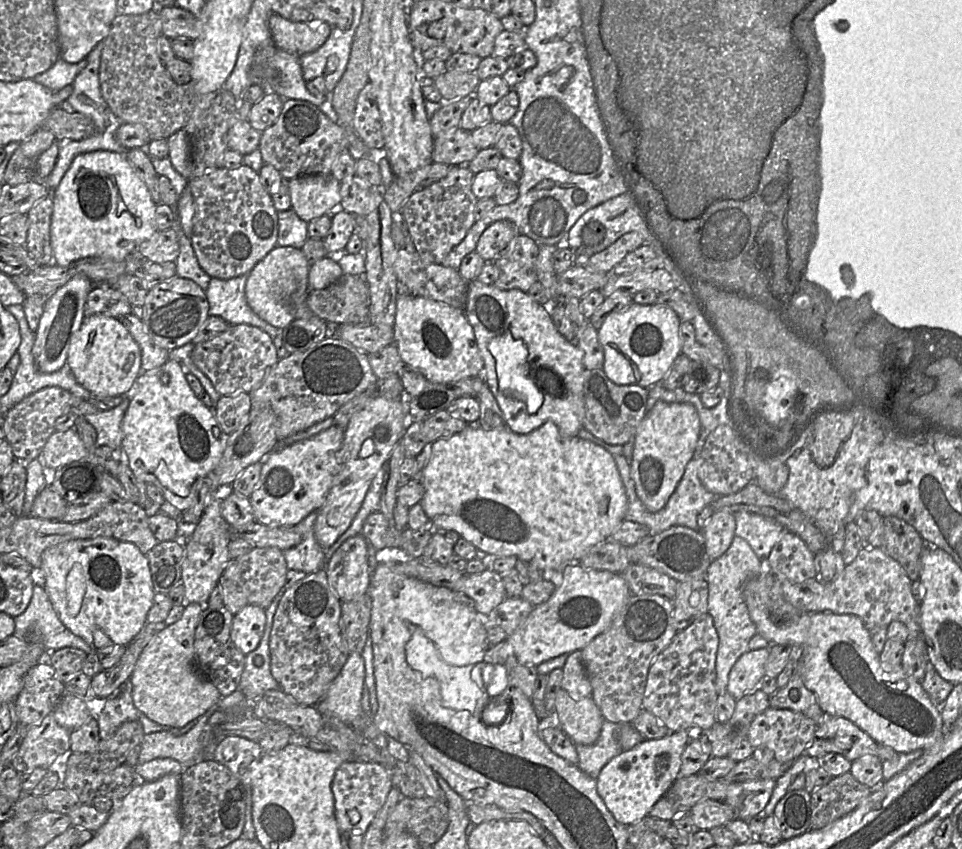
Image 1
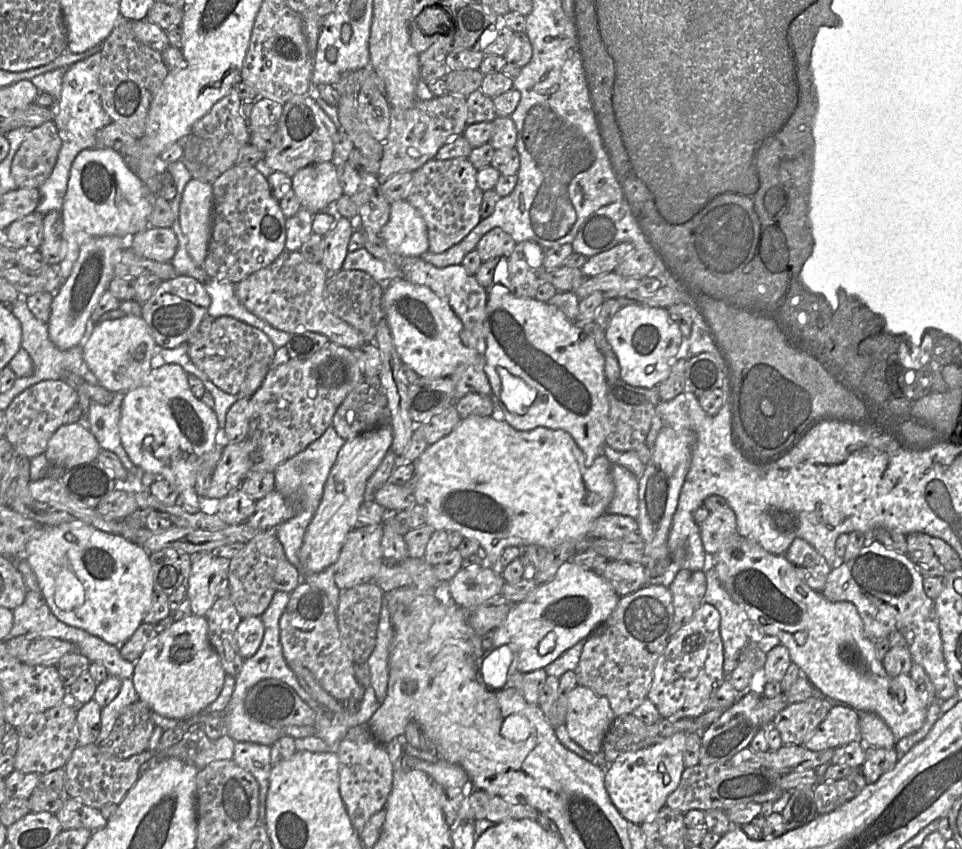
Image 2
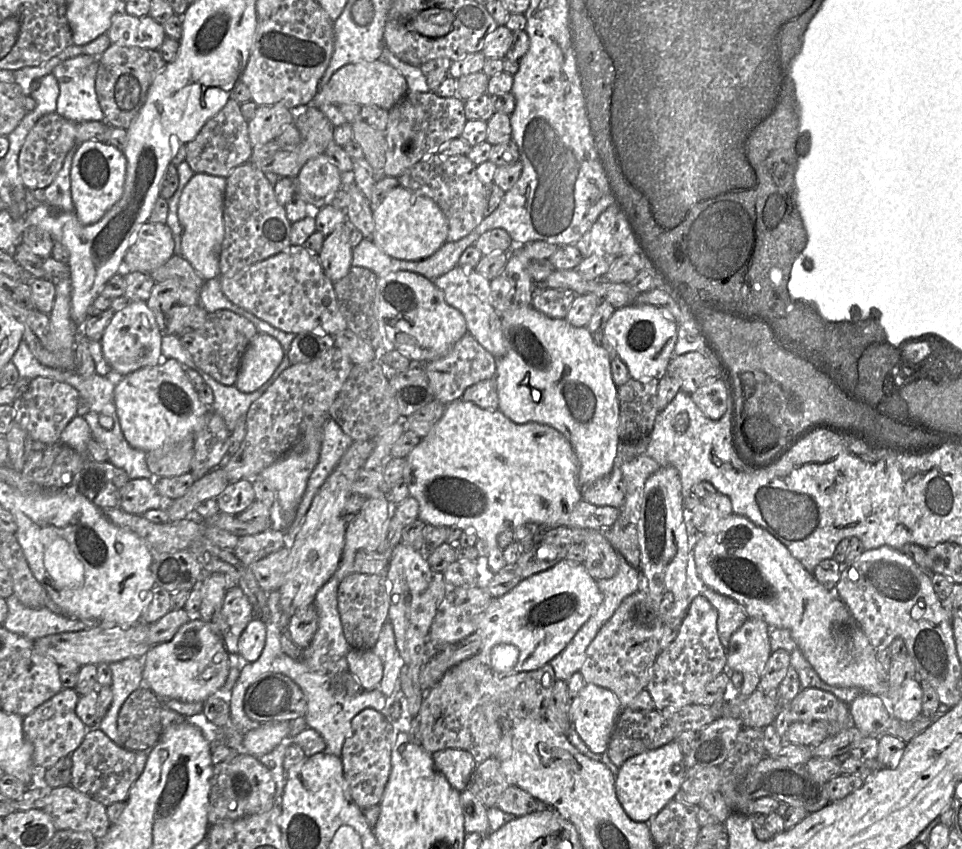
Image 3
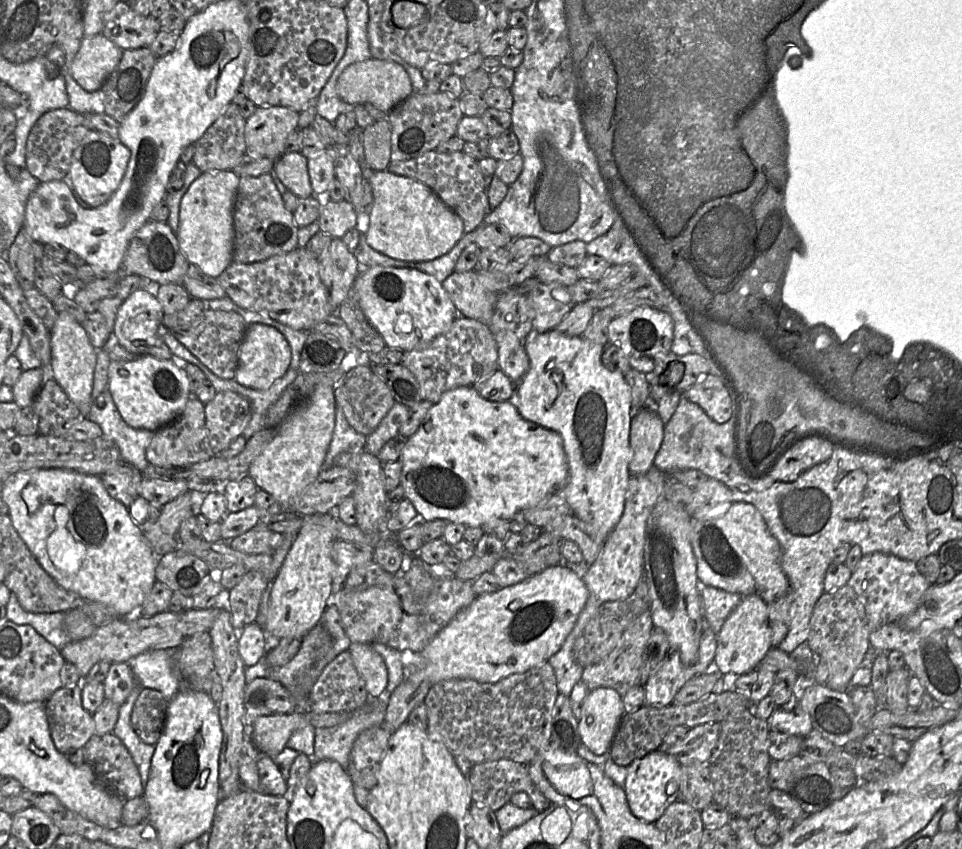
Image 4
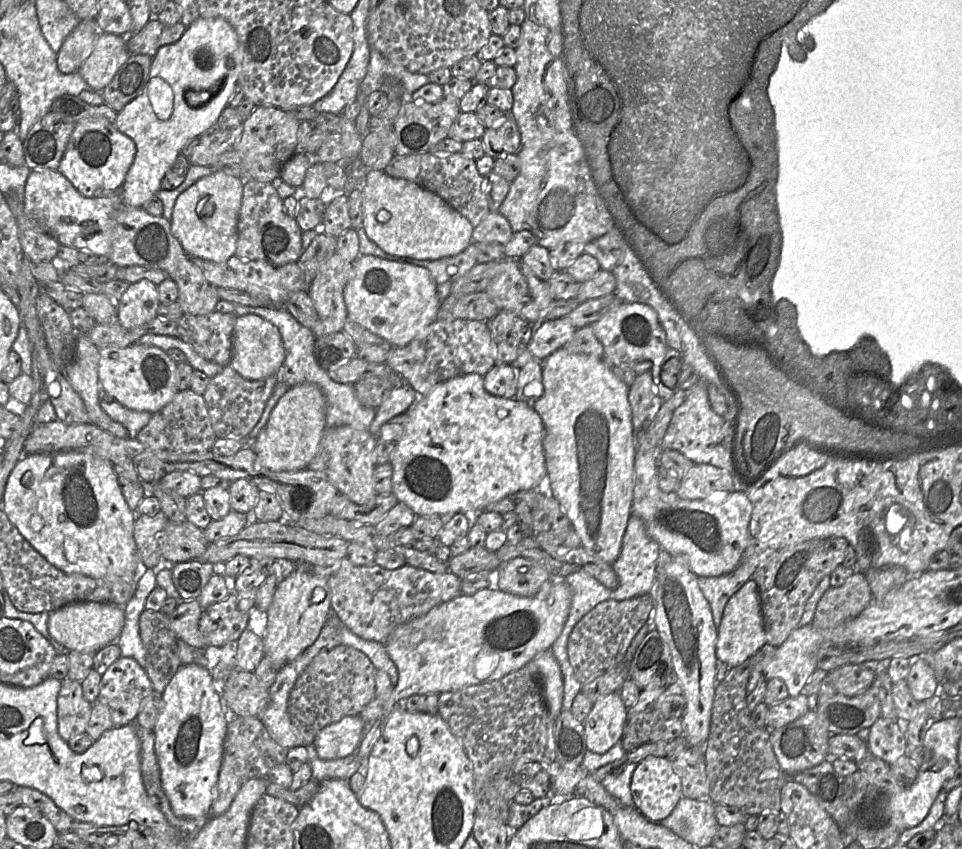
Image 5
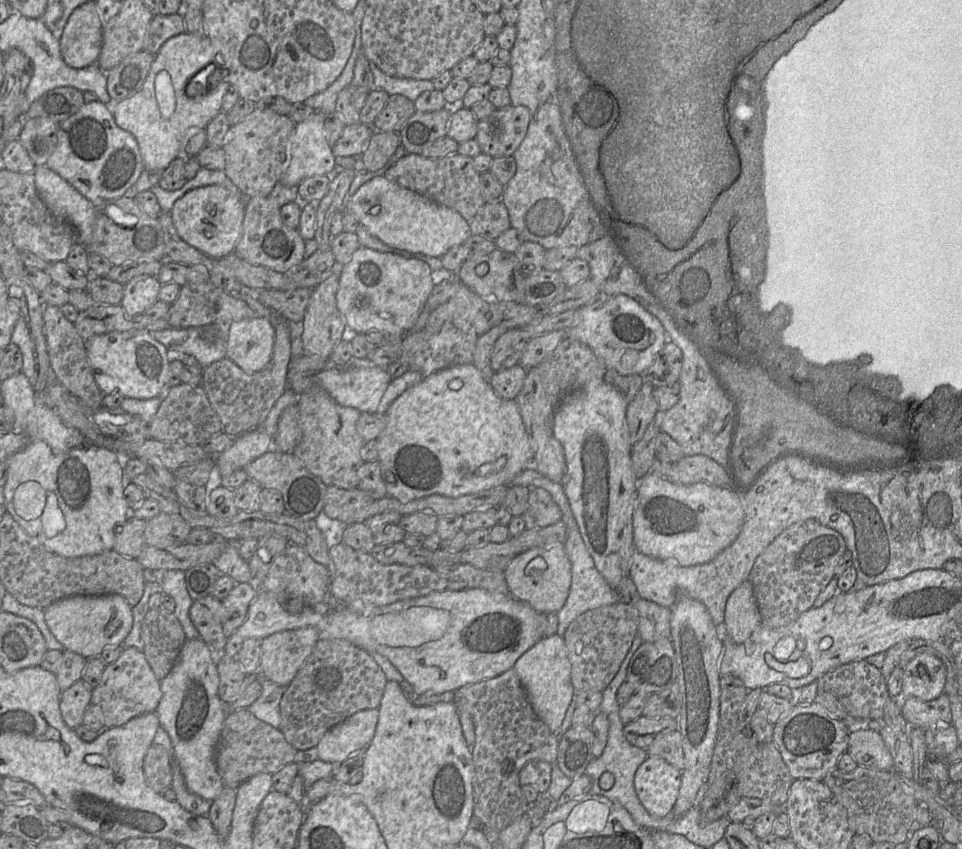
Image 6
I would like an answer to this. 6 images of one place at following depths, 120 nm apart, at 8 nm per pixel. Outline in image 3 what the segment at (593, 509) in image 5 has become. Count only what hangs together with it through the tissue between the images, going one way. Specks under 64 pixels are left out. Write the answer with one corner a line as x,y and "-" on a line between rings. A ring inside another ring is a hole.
531,305
511,314
502,314
501,325
506,353
496,359
494,380
498,395
497,410
515,424
535,422
560,432
577,456
581,490
610,474
621,441
618,434
618,387
613,382
611,360
606,351
595,343
587,327
574,327
565,319
550,318

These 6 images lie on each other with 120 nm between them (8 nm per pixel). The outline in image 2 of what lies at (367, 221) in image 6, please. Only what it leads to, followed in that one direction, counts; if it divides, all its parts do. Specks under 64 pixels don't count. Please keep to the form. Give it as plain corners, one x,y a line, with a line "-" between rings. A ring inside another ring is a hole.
406,200
390,204
390,217
382,237
388,249
401,256
419,257
429,249
426,223

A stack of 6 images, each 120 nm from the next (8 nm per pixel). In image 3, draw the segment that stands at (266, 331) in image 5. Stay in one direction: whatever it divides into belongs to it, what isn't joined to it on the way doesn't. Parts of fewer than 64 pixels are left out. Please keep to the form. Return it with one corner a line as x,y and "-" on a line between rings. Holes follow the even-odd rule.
258,333
245,351
235,386
243,393
262,387
283,360
284,350
274,337

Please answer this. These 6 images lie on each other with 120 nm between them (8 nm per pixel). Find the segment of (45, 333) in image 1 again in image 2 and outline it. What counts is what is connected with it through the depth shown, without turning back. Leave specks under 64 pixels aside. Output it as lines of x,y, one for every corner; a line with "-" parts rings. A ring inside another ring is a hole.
119,236
95,237
81,245
69,277
54,294
51,303
51,314
47,322
48,334
58,349
68,350
80,344
95,306
114,278
118,255
130,248
130,245
131,238

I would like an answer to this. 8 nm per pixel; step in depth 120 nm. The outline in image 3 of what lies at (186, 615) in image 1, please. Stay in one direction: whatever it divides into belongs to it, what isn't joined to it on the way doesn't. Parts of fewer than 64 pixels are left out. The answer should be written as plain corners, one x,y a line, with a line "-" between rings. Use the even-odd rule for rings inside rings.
192,616
167,642
153,645
144,656
143,682
159,698
184,703
203,703
220,690
227,679
230,654
220,635
215,634
204,620

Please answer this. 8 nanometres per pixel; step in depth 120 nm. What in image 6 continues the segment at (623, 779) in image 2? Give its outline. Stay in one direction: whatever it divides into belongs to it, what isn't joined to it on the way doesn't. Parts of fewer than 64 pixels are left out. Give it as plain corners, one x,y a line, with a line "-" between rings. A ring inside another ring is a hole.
648,755
634,777
635,792
648,813
662,818
677,800
682,772
660,756

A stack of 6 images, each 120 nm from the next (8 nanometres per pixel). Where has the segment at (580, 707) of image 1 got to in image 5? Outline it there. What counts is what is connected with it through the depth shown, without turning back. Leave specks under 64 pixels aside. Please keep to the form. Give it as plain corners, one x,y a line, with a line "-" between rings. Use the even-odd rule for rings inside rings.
613,692
597,699
583,722
587,749
604,754
621,741
628,709
620,694

